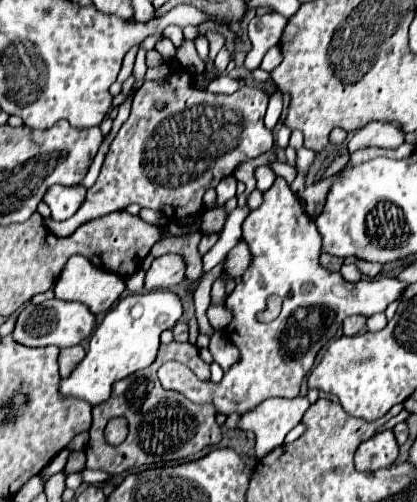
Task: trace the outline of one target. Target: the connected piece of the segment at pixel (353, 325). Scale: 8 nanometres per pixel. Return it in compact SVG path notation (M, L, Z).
M352 315L342 323L342 333L344 335L356 335L360 333L360 329L366 325L366 317L362 315Z

